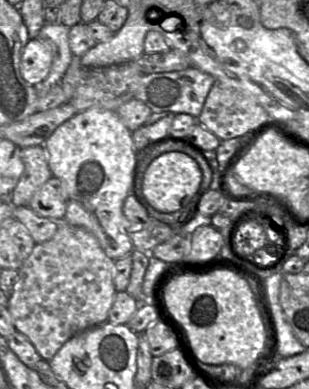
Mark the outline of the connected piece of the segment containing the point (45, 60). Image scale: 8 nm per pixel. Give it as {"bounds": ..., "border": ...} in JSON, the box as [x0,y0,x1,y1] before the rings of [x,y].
{"bounds":[20,39,51,86],"border":[[[38,39],[29,40],[21,54],[20,72],[23,79],[32,86],[43,82],[51,70],[50,49]]]}

